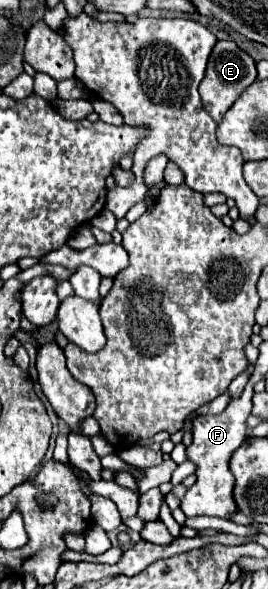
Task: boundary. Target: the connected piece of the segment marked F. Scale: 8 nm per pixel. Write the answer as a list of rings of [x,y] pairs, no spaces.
[[[252,383],[246,385],[240,397],[230,399],[228,407],[220,415],[206,415],[206,417],[196,417],[194,427],[192,427],[192,443],[186,449],[186,459],[196,465],[196,483],[188,489],[186,497],[180,503],[180,509],[188,517],[196,515],[214,515],[214,517],[224,517],[228,519],[230,513],[236,511],[236,503],[232,499],[232,487],[234,487],[234,475],[228,469],[230,455],[244,443],[248,435],[248,425],[246,419],[252,413]]]

